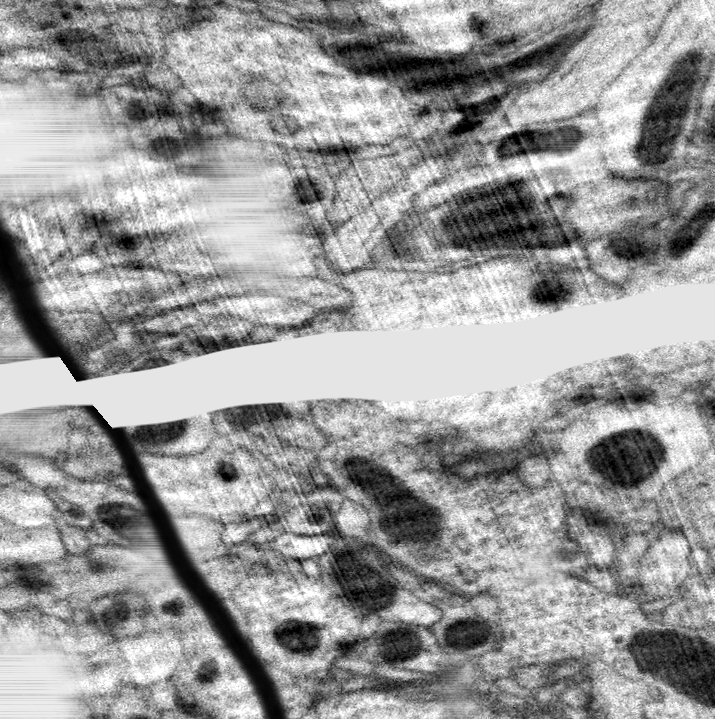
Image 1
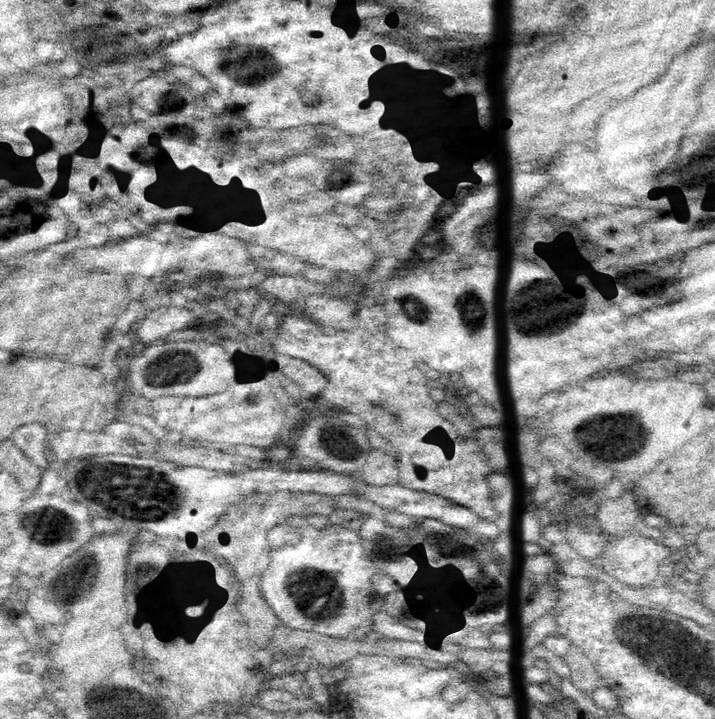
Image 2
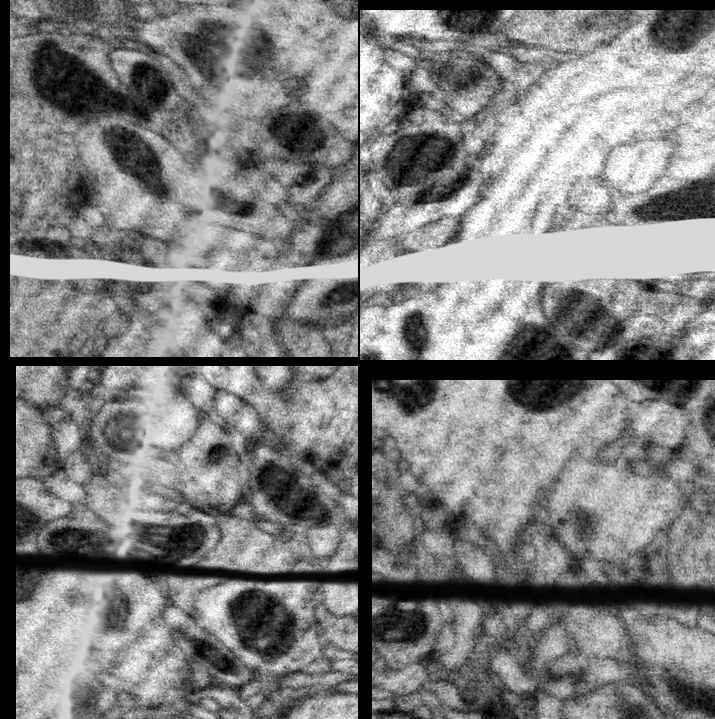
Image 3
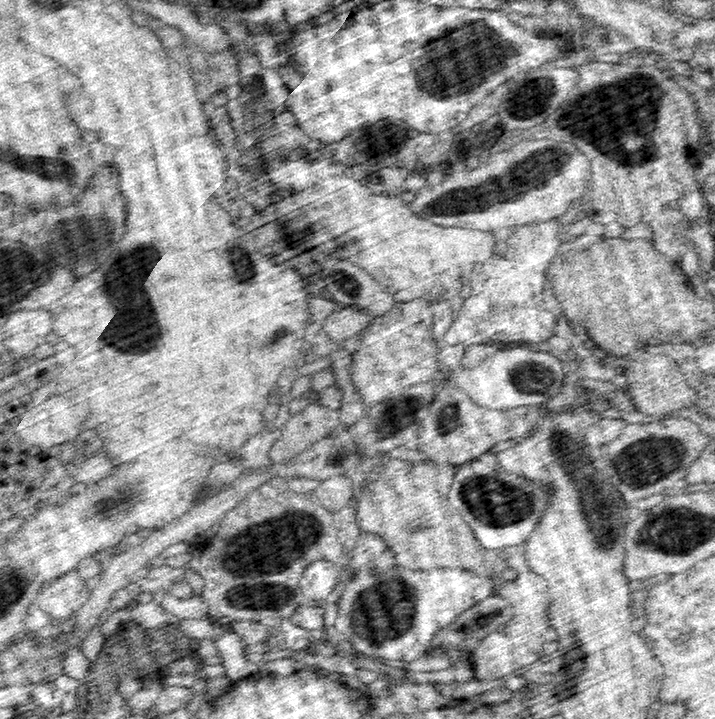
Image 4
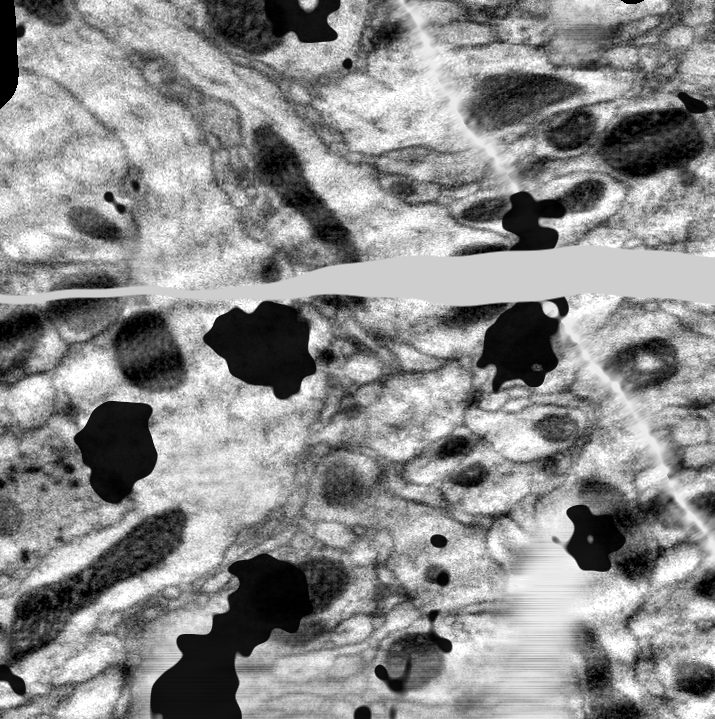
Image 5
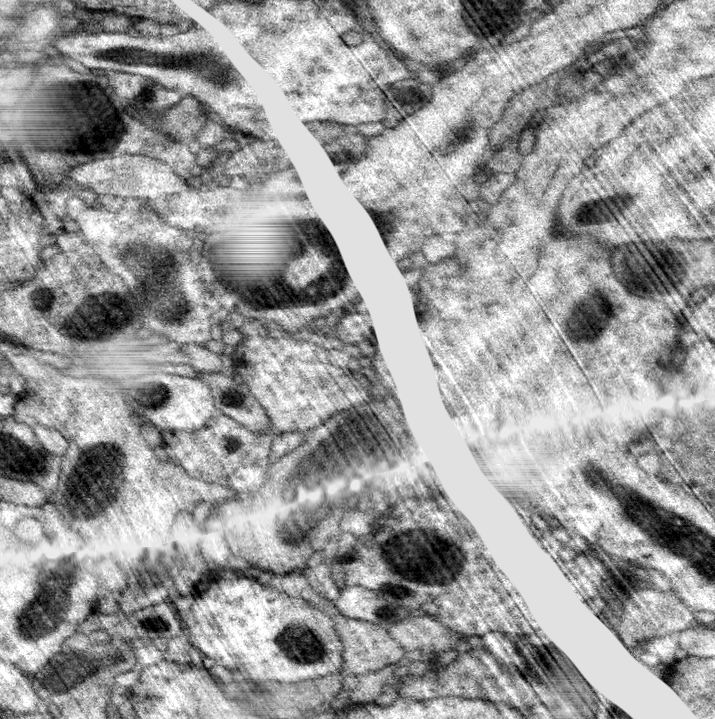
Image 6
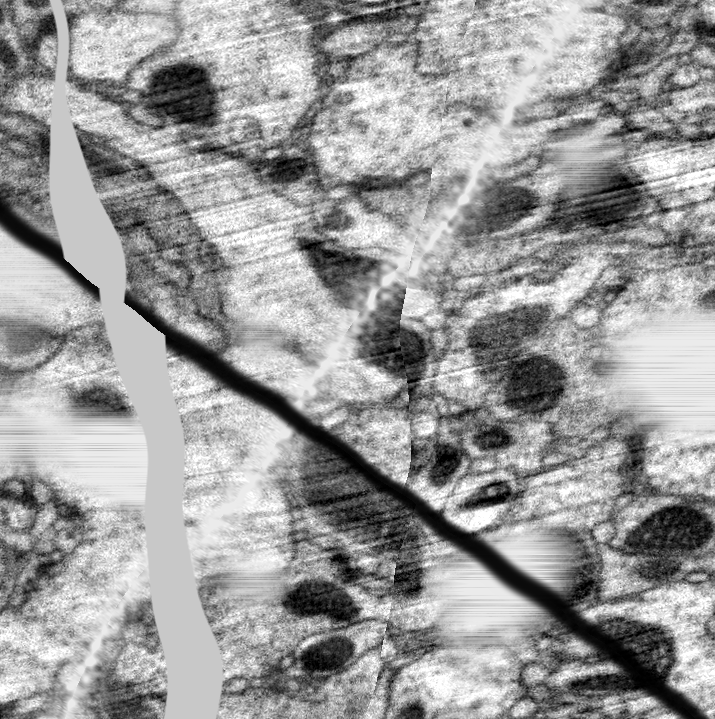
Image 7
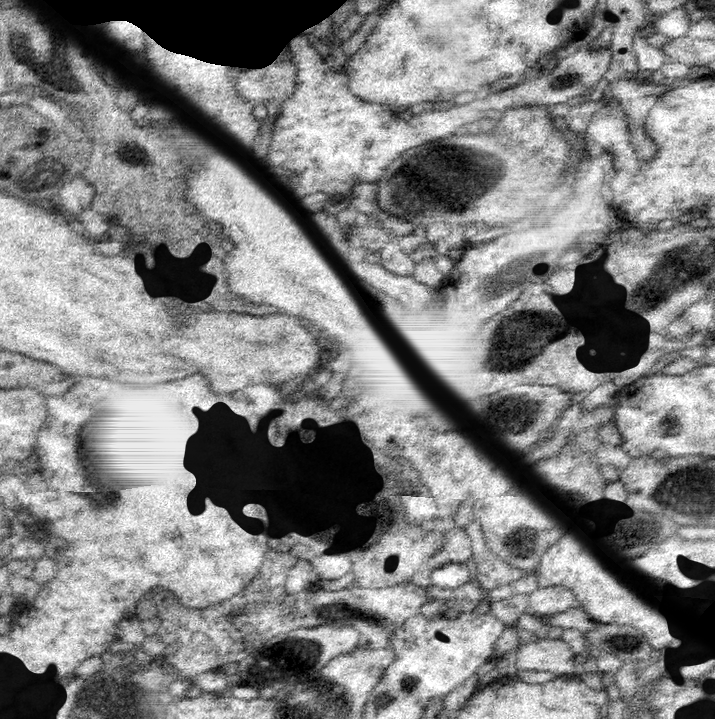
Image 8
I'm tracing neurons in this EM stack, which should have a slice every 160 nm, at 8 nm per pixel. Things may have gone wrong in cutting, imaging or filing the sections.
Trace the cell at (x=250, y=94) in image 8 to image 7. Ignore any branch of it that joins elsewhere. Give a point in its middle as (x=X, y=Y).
(x=353, y=40)

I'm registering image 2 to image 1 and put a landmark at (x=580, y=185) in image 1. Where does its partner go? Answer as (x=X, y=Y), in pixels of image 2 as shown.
(x=571, y=202)

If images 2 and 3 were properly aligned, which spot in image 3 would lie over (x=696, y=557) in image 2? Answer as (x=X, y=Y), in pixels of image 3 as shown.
(x=663, y=613)

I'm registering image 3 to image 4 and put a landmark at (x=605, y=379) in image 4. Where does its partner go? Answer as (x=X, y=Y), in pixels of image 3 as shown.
(x=56, y=434)

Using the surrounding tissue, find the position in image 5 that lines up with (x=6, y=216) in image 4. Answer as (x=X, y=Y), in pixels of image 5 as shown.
(x=17, y=260)

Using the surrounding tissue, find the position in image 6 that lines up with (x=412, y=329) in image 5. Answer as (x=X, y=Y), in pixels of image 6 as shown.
(x=293, y=284)

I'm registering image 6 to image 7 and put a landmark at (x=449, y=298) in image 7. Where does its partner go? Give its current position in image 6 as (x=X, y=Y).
(x=191, y=215)

